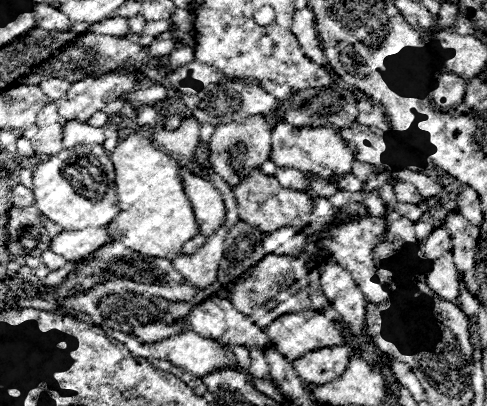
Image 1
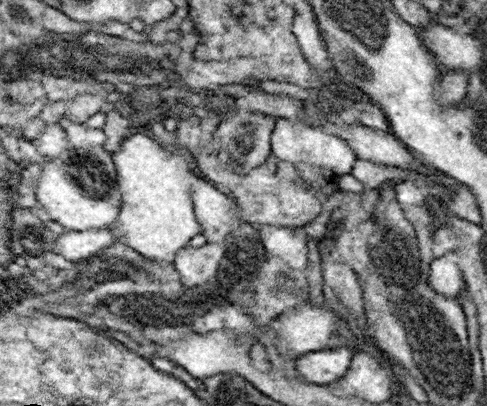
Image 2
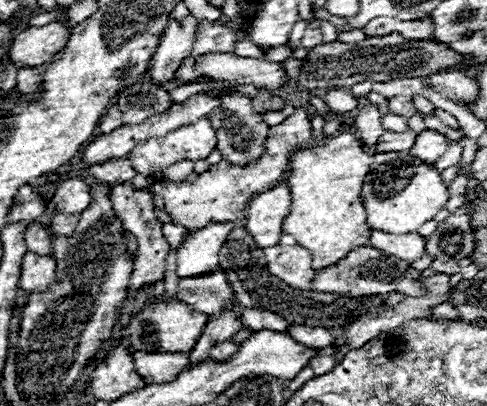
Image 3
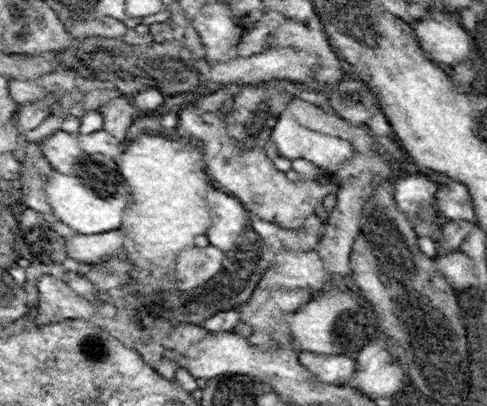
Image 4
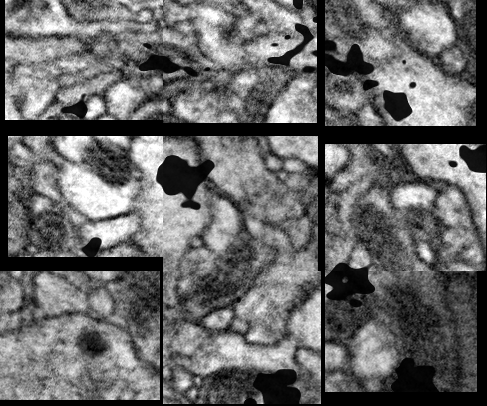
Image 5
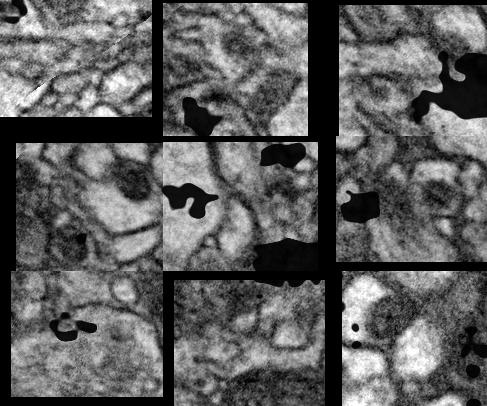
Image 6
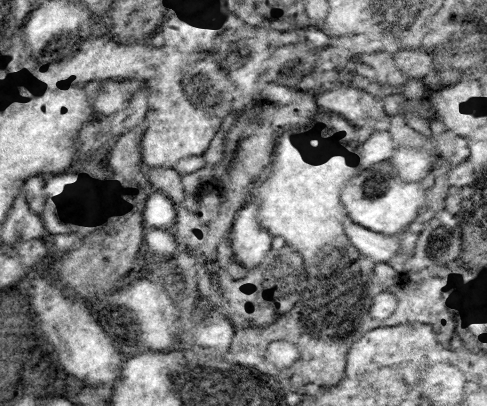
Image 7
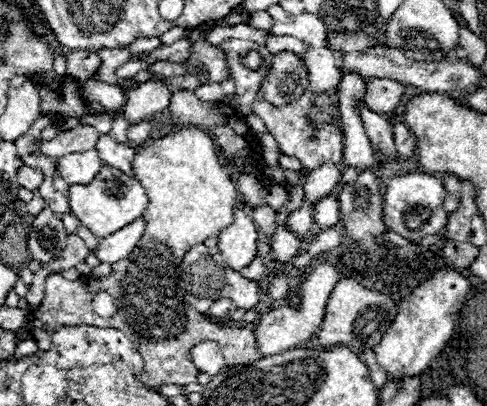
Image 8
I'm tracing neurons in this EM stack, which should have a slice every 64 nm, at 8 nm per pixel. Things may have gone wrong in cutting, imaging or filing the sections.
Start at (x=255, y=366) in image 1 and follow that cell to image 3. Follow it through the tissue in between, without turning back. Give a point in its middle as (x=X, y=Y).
(x=223, y=352)

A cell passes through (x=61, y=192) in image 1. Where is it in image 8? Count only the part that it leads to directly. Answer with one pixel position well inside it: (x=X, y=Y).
(x=113, y=201)

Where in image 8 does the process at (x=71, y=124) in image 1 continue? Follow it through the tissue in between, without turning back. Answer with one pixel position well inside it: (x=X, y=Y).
(x=120, y=157)

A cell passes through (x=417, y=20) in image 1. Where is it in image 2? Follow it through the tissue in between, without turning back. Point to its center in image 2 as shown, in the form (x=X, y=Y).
(x=413, y=13)

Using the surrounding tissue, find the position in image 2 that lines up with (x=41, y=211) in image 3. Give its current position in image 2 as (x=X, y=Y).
(x=445, y=211)

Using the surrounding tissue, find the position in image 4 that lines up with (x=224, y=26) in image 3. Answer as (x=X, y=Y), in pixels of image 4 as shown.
(x=262, y=26)

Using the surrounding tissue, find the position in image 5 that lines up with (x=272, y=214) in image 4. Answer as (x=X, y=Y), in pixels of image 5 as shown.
(x=264, y=214)

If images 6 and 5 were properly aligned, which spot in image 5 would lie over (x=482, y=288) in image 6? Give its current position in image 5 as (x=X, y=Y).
(x=444, y=282)

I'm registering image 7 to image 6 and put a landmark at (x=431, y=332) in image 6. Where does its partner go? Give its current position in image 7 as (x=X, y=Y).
(x=82, y=340)

